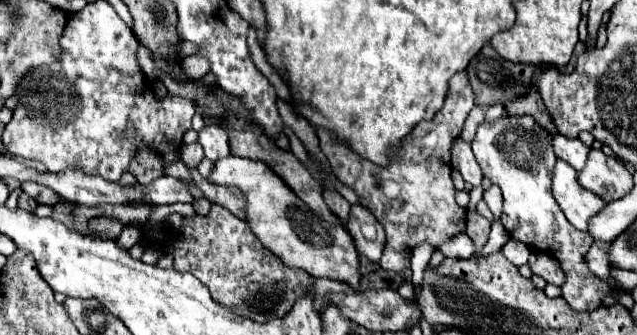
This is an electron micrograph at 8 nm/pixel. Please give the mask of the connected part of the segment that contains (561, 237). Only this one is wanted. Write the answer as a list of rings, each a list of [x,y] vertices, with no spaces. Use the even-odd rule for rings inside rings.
[[[528,115],[508,117],[506,123],[482,123],[472,141],[472,151],[478,165],[482,167],[484,177],[488,177],[494,185],[502,189],[504,211],[500,221],[508,235],[528,245],[534,253],[544,253],[560,261],[562,271],[566,273],[566,281],[562,283],[562,297],[574,311],[598,309],[602,305],[602,299],[612,291],[612,287],[596,277],[588,269],[588,265],[584,265],[586,253],[594,239],[588,233],[574,229],[554,201],[550,189],[550,173],[556,163],[552,135],[540,125],[534,125],[530,129]],[[528,137],[532,137],[530,145],[526,145]]]

